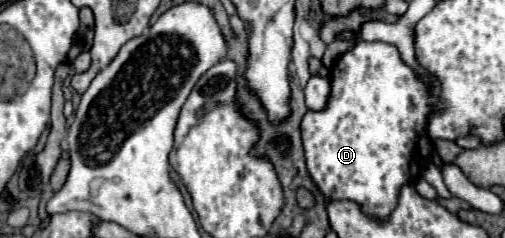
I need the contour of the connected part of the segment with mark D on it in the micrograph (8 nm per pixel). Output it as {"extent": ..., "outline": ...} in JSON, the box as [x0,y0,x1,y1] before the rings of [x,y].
{"extent":[301,42,441,220],"outline":[[[359,42],[349,52],[339,56],[333,62],[333,68],[331,68],[331,94],[329,94],[329,100],[327,100],[325,108],[321,108],[321,112],[307,110],[303,120],[301,120],[301,140],[303,140],[303,150],[305,150],[307,172],[309,172],[311,180],[315,182],[315,186],[319,188],[319,192],[329,200],[353,200],[355,204],[361,204],[361,210],[367,216],[373,216],[373,220],[389,220],[389,212],[393,212],[393,208],[397,208],[397,196],[401,192],[401,186],[415,184],[421,178],[427,164],[431,162],[433,142],[427,136],[427,124],[429,124],[429,116],[435,112],[439,100],[441,100],[439,80],[429,72],[427,74],[417,74],[411,66],[407,66],[403,62],[397,46],[393,46],[393,44],[387,44],[387,42]]]}

